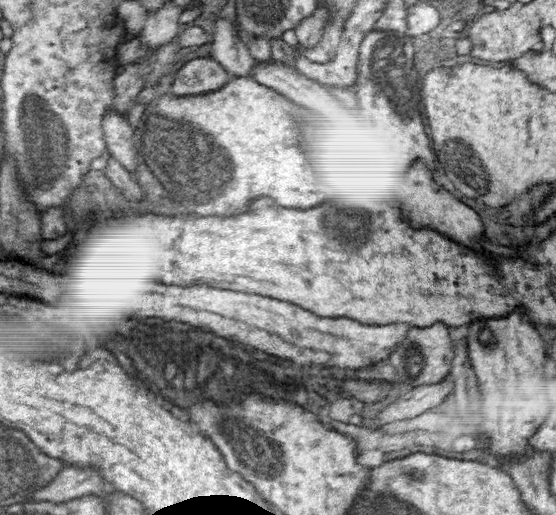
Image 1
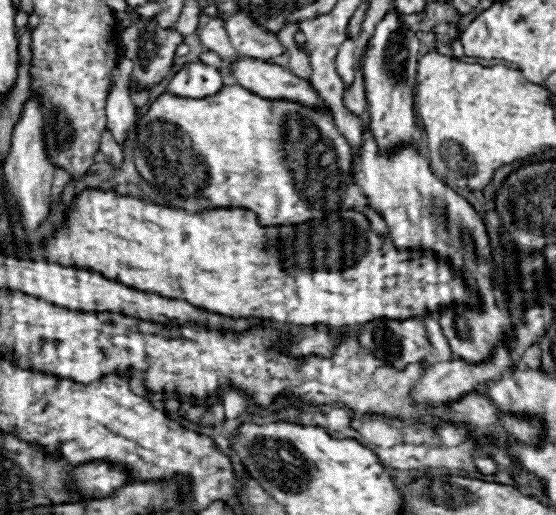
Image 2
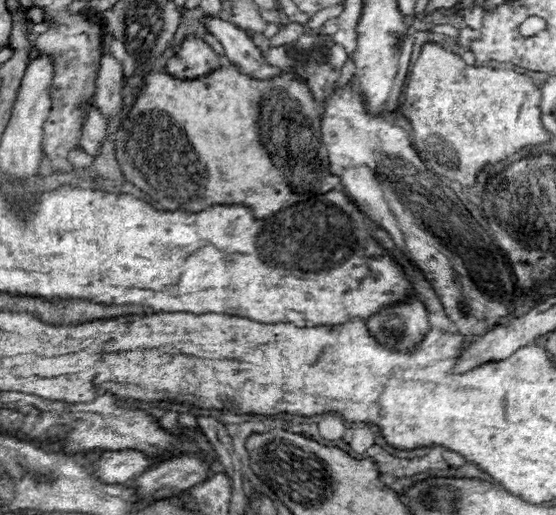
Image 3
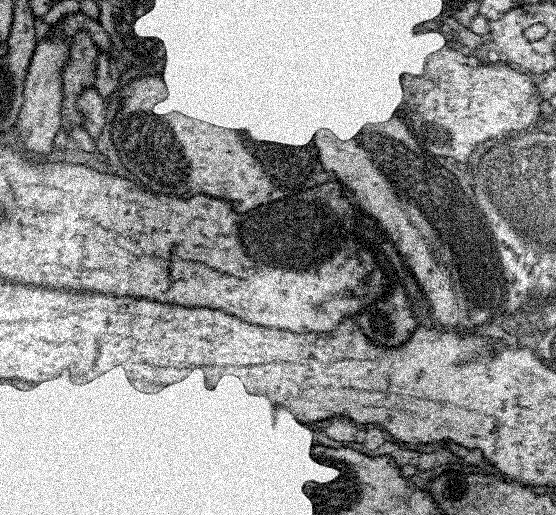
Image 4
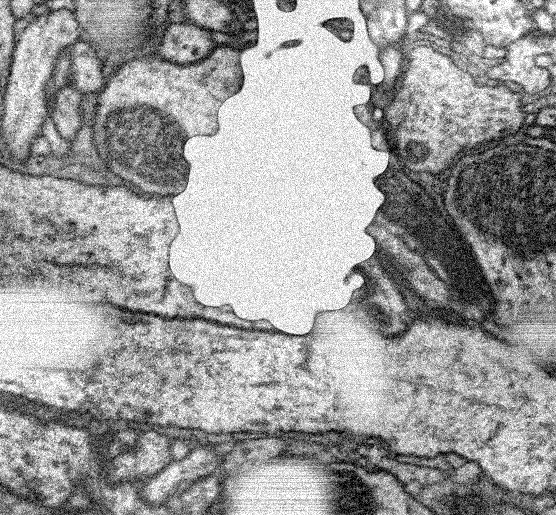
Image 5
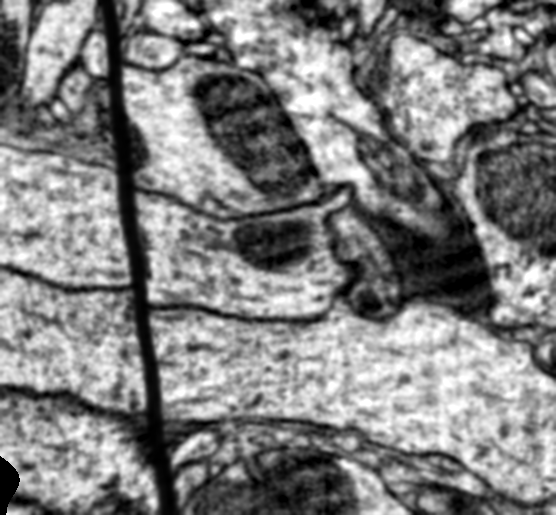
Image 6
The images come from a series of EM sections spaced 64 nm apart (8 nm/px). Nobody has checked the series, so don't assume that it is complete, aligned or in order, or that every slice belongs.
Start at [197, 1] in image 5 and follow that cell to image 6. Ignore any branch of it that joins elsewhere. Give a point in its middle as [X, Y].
[168, 17]

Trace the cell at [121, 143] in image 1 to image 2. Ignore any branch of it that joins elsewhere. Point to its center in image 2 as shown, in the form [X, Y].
[120, 111]

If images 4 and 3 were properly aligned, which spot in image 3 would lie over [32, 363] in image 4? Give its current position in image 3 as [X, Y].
[33, 379]

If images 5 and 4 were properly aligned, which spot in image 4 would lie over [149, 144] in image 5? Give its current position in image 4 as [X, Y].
[146, 145]

